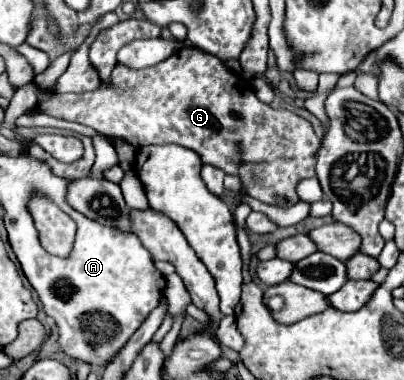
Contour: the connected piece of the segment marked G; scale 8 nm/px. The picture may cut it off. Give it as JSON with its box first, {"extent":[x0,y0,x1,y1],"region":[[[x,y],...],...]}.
{"extent":[37,46,321,208],"region":[[[183,46],[163,62],[141,70],[117,64],[111,78],[113,86],[101,84],[99,90],[81,94],[51,94],[51,98],[41,100],[37,106],[49,116],[91,126],[97,132],[111,138],[121,138],[135,148],[149,144],[177,144],[189,148],[201,156],[203,164],[211,164],[215,168],[221,168],[225,174],[237,176],[241,180],[241,188],[251,198],[257,198],[259,202],[269,206],[287,208],[297,204],[297,184],[305,178],[315,176],[321,138],[317,138],[313,126],[291,110],[263,104],[255,96],[255,92],[251,94],[251,98],[245,98],[249,84],[239,74],[231,72],[217,56],[201,48]]]}

